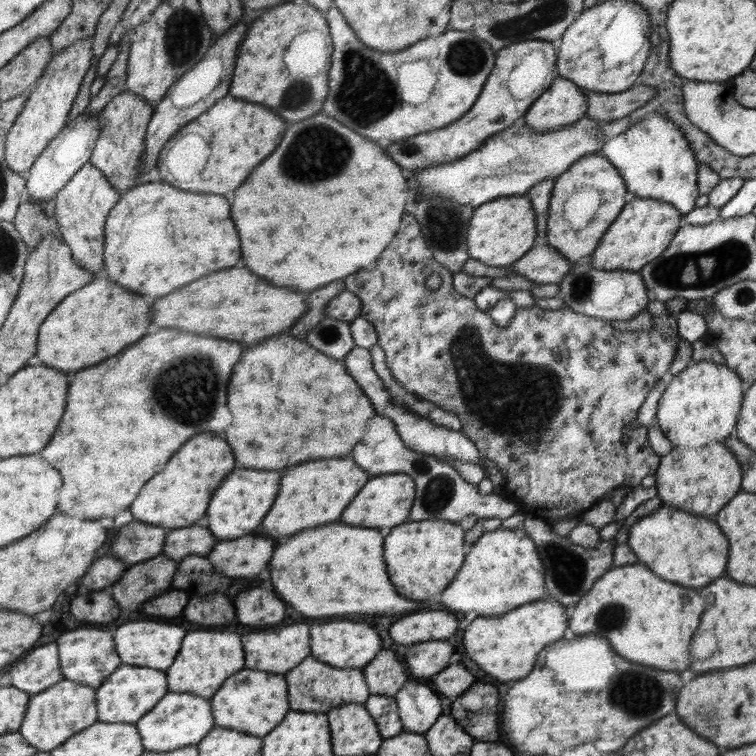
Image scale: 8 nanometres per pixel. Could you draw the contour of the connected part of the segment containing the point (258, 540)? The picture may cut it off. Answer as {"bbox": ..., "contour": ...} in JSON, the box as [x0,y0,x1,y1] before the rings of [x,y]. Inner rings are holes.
{"bbox":[209,536,275,578],"contour":[[[244,536],[221,541],[209,553],[209,558],[221,574],[233,578],[257,576],[271,562],[275,552],[275,542],[265,536]]]}

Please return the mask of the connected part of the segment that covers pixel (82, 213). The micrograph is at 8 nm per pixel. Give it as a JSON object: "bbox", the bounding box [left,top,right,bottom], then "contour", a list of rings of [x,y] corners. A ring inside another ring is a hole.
{"bbox":[53,160,123,276],"contour":[[[89,160],[75,173],[75,176],[73,176],[68,184],[65,185],[55,197],[56,205],[53,218],[57,220],[63,238],[67,241],[67,244],[71,246],[75,261],[77,261],[81,267],[93,271],[97,276],[99,276],[97,272],[101,272],[101,270],[105,268],[105,239],[108,216],[112,213],[117,202],[121,200],[122,195],[123,194],[115,189],[115,185],[109,181],[109,177],[103,173],[103,170],[99,169],[93,161]]]}

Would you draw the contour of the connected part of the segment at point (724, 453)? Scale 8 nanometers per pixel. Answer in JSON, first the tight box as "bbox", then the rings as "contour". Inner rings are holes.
{"bbox":[654,442,741,516],"contour":[[[711,442],[701,446],[701,448],[672,448],[667,454],[661,456],[659,464],[654,472],[656,495],[660,502],[669,502],[677,506],[679,510],[691,512],[691,498],[697,492],[707,492],[711,498],[709,504],[709,514],[703,516],[713,516],[729,498],[739,492],[739,480],[741,480],[741,468],[733,454],[717,442]]]}

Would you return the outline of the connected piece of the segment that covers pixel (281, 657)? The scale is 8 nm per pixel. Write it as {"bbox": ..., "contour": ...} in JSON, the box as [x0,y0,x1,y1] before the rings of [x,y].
{"bbox":[243,624,311,674],"contour":[[[309,624],[271,628],[269,632],[253,632],[243,638],[245,638],[245,666],[253,670],[267,670],[267,672],[285,674],[291,668],[299,666],[311,654],[311,626]]]}

